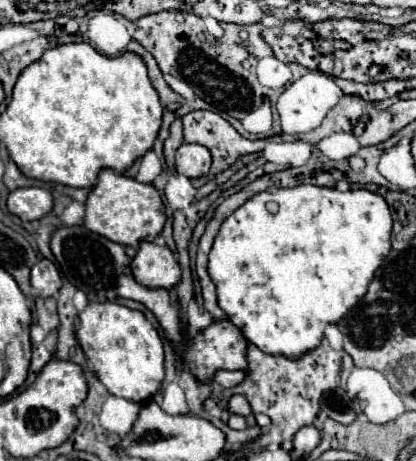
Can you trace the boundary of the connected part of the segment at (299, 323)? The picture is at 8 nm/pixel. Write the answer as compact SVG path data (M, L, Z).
M301 184L295 188L277 188L277 190L267 190L261 194L255 194L239 206L223 224L221 230L213 242L211 254L209 254L209 276L217 286L217 300L219 306L225 310L229 320L245 334L249 342L253 342L257 348L261 348L267 354L275 356L287 356L287 358L297 358L299 354L313 350L319 346L323 338L323 328L331 322L339 322L367 292L369 282L375 276L375 270L383 264L383 258L391 250L391 228L393 228L393 218L389 212L389 206L385 198L379 194L373 194L369 190L349 190L349 192L339 192L337 188L325 188L325 186L313 186L313 184Z

